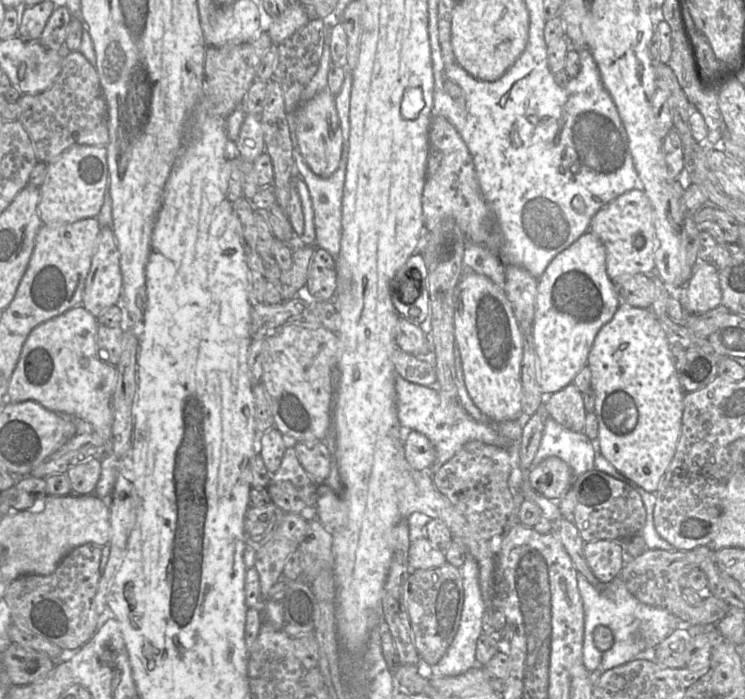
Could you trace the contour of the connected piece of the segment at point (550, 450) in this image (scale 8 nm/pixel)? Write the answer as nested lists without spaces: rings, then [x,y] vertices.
[[[548,416],[532,464],[536,466],[546,458],[556,456],[570,467],[574,476],[579,476],[594,469],[595,454],[595,442],[583,431],[570,431]]]

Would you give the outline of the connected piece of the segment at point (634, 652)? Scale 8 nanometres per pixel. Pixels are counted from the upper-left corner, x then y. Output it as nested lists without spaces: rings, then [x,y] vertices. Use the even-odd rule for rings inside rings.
[[[578,573],[577,585],[584,609],[583,665],[589,672],[599,667],[603,673],[635,658],[644,657],[674,629],[687,630],[688,625],[691,625],[662,608],[640,602],[627,590],[619,576],[604,585],[602,589],[598,589]],[[599,625],[607,626],[614,638],[613,646],[604,653],[596,648],[593,640],[594,629]]]

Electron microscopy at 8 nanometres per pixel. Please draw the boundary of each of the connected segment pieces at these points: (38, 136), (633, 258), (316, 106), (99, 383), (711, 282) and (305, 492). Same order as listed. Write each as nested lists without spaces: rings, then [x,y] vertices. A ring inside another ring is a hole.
[[[70,51],[63,61],[61,71],[52,86],[39,94],[23,94],[17,101],[20,105],[20,121],[25,128],[38,161],[50,163],[69,147],[79,145],[107,146],[108,108],[101,88],[100,78],[94,67],[80,51]]]
[[[634,188],[603,206],[592,218],[589,230],[600,238],[606,249],[609,278],[621,280],[635,275],[655,274],[655,228],[651,203],[641,188]]]
[[[328,89],[296,108],[296,138],[299,151],[311,170],[322,177],[332,175],[338,168],[342,150],[343,133],[335,104],[335,95]]]
[[[82,304],[35,327],[28,335],[11,375],[7,390],[7,401],[33,400],[48,410],[82,419],[93,427],[104,439],[111,441],[114,414],[112,397],[118,372],[116,366],[100,360],[97,352],[98,320]]]
[[[698,262],[686,283],[679,291],[680,303],[687,314],[701,314],[721,305],[722,292],[719,269],[712,262]]]
[[[287,448],[279,469],[272,474],[267,490],[276,504],[285,513],[303,517],[307,522],[318,519],[318,485],[300,463],[295,448]]]

